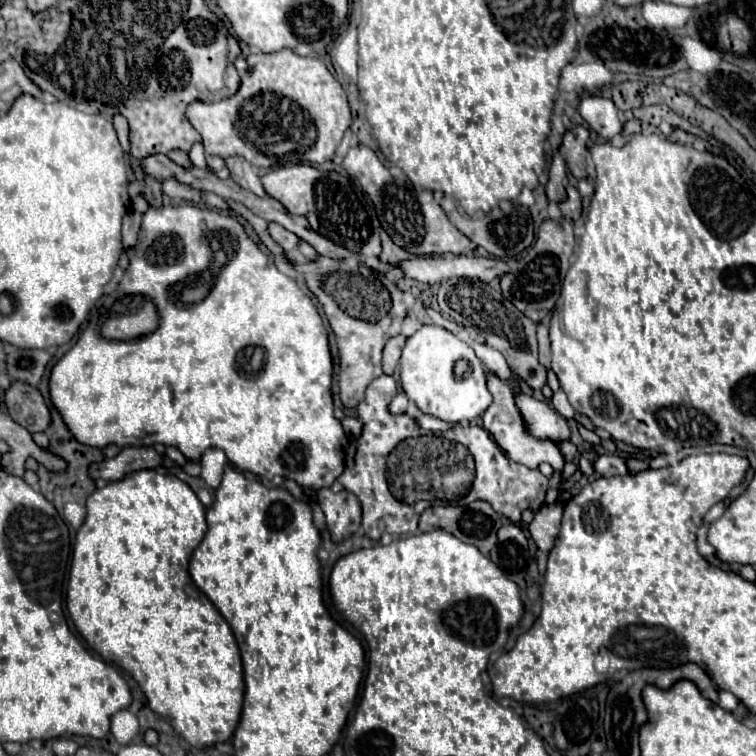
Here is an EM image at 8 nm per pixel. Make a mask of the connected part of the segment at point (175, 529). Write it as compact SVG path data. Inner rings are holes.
M140 470L140 472L128 474L124 480L110 482L104 488L92 492L88 496L86 510L88 510L88 516L76 534L76 546L74 546L70 582L68 582L68 598L66 598L66 608L70 612L70 618L76 626L76 630L82 634L82 638L94 652L98 652L106 662L112 662L112 664L120 666L122 670L126 670L140 684L142 692L148 698L148 706L152 708L152 712L156 712L158 716L168 720L172 724L172 728L184 740L188 740L188 744L192 744L194 748L210 748L212 744L232 740L234 730L240 720L242 702L244 702L244 678L242 678L240 650L238 650L236 638L232 634L232 628L228 626L224 616L220 616L216 606L208 600L208 596L204 596L204 592L200 592L196 588L196 584L192 582L192 578L188 574L190 556L206 534L206 518L204 518L206 508L196 498L192 488L188 484L184 484L182 480L178 480L176 476L164 476L154 470Z

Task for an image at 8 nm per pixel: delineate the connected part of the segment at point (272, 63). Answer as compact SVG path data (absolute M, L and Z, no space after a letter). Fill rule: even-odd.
M292 50L246 58L250 72L240 90L220 102L192 102L186 110L190 124L200 132L208 156L244 156L258 168L290 164L322 164L332 160L344 132L352 124L346 92L318 58L302 58Z

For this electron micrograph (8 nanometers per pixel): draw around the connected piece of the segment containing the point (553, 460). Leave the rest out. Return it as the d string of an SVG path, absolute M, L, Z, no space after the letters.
M490 374L488 376L488 390L492 392L494 396L494 402L490 404L490 408L484 412L484 428L492 434L492 438L496 440L496 444L506 452L506 456L512 460L512 462L518 462L518 464L524 464L528 468L538 468L538 464L542 462L548 462L554 470L562 470L564 468L564 456L558 448L556 442L552 440L540 440L536 436L532 436L528 430L526 430L526 424L520 416L520 410L516 408L516 400L514 400L514 388L508 386L504 380L500 380L498 376Z

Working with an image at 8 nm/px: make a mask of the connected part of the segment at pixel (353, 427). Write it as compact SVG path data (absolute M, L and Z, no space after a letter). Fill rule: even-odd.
M348 416L348 418L342 420L342 426L344 426L344 432L346 432L350 438L358 438L364 424L362 424L358 418L350 418L350 416Z

